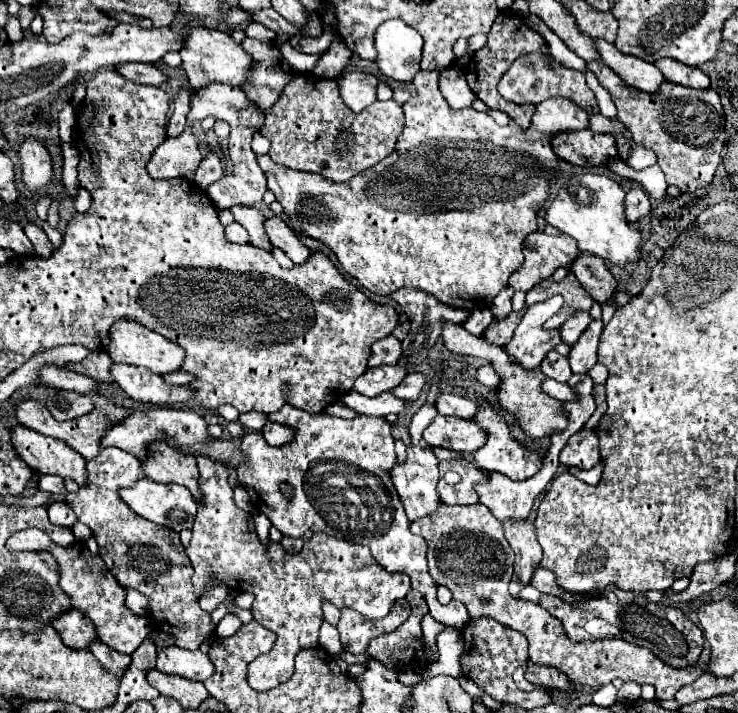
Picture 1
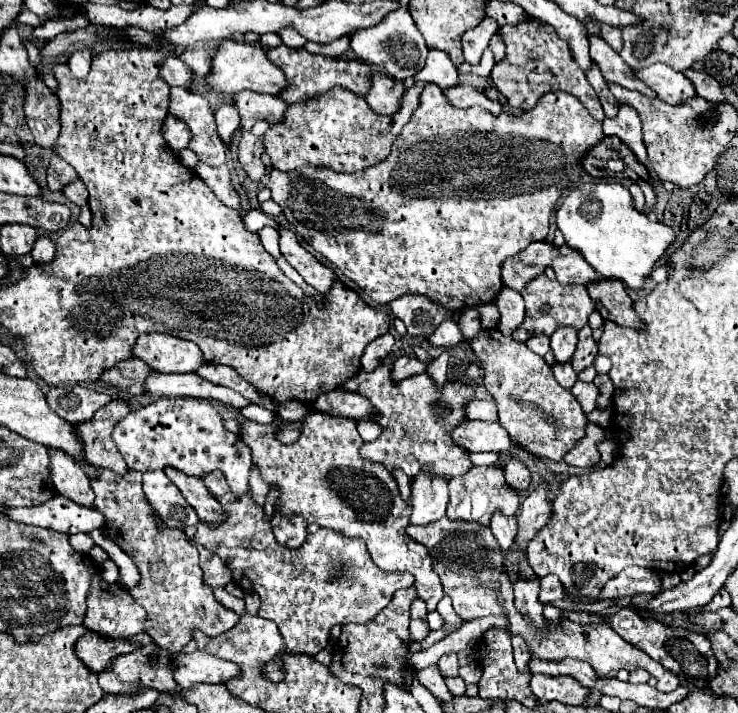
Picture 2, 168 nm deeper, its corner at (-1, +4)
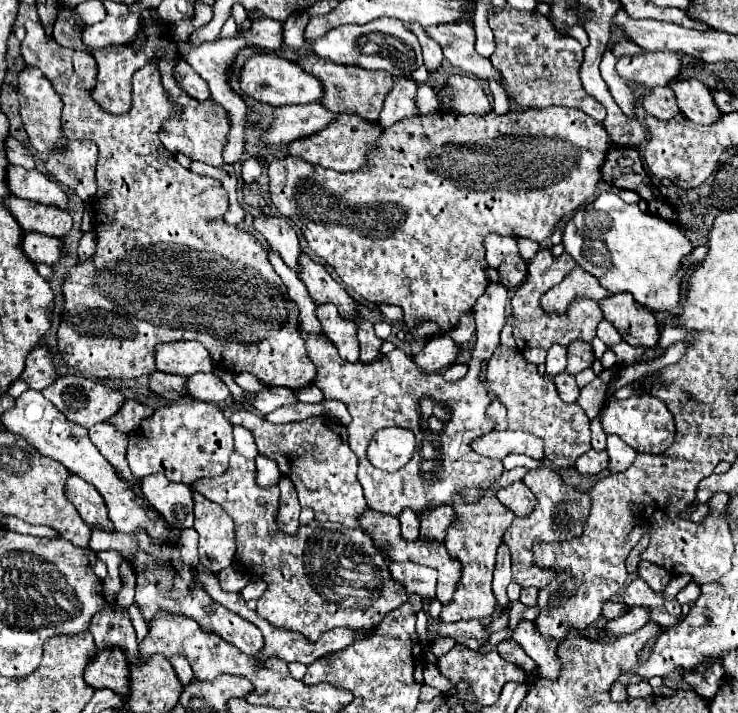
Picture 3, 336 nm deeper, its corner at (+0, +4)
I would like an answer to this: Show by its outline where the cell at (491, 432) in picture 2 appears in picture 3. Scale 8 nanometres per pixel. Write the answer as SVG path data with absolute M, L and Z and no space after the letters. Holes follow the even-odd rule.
M504 430L490 432L472 442L472 450L488 458L506 458L512 452L526 454L534 460L544 458L544 444L540 438L524 432L524 430Z

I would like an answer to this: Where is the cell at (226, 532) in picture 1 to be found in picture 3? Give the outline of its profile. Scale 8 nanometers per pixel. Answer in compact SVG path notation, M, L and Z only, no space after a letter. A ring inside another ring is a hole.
M240 454L230 456L228 470L218 478L204 478L192 484L192 488L198 494L204 494L210 502L220 504L228 516L234 520L236 526L236 564L250 576L264 580L268 584L268 590L260 596L256 612L264 616L270 624L276 624L276 628L286 628L292 632L302 632L308 636L308 640L318 640L324 632L344 626L352 630L360 628L374 628L380 624L380 620L396 610L400 604L408 600L408 594L400 584L396 584L388 572L388 562L382 562L382 554L374 546L374 542L364 534L360 528L344 528L336 522L324 522L312 520L308 524L302 524L296 534L286 534L278 528L276 516L278 516L278 498L280 490L278 486L262 488L256 484L256 466L254 460L246 460Z

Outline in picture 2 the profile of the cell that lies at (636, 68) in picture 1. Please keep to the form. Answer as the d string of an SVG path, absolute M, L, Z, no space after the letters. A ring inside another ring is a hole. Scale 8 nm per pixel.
M665 64L647 66L641 68L641 72L635 70L635 76L641 82L645 82L657 94L657 98L661 98L667 104L679 104L695 96L693 84L681 72L673 72L673 68Z

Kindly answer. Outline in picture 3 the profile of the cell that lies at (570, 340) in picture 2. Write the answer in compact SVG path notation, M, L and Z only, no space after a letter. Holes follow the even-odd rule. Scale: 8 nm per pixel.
M556 344L556 346L552 346L552 348L548 350L544 376L554 378L554 376L558 376L560 372L564 372L564 368L566 368L566 348L562 348L562 346Z

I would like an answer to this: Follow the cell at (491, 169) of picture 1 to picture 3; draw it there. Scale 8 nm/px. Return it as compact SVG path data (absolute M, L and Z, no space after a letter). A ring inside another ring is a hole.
M548 106L548 108L530 108L520 112L508 112L508 114L488 114L488 116L456 116L450 112L436 112L430 116L412 116L396 122L392 128L386 128L382 132L382 138L376 142L376 148L368 152L364 168L356 172L336 172L322 168L318 164L310 164L296 156L286 158L274 158L268 166L270 176L270 198L272 204L278 208L280 214L284 214L294 226L298 226L308 242L308 246L320 256L328 266L336 270L336 274L342 278L344 284L354 288L364 300L376 302L376 304L394 304L404 310L404 322L410 328L408 332L412 338L424 346L430 338L444 334L452 330L460 316L466 312L472 312L476 300L484 294L488 286L488 278L484 274L484 238L490 232L496 232L500 236L512 236L512 238L532 238L536 242L546 240L556 224L570 212L584 206L592 194L596 192L598 182L602 180L602 166L606 160L606 154L610 150L610 136L604 132L604 126L584 114L576 108L566 106Z

